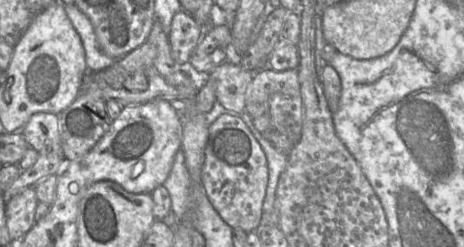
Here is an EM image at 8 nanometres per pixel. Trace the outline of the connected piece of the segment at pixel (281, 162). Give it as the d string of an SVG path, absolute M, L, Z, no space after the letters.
M244 111L240 116L255 137L255 139L260 144L267 159L269 178L262 211L264 216L271 216L274 215L274 202L276 197L277 185L280 175L282 174L287 165L288 154L283 154L276 150L262 136L262 134L255 129L253 119L246 111Z

